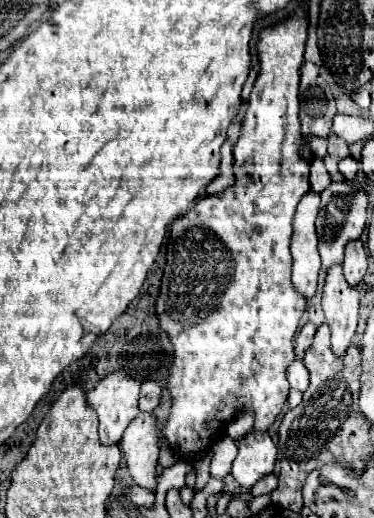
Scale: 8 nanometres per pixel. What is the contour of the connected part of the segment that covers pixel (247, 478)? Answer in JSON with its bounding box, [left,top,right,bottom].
[232,432,278,488]

